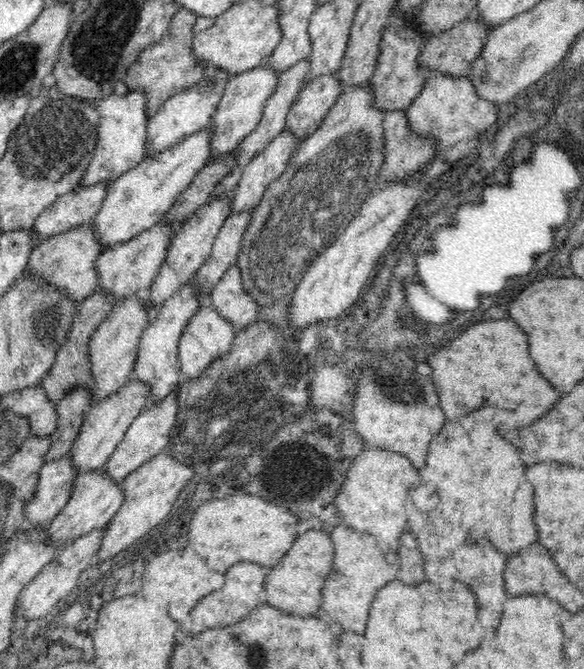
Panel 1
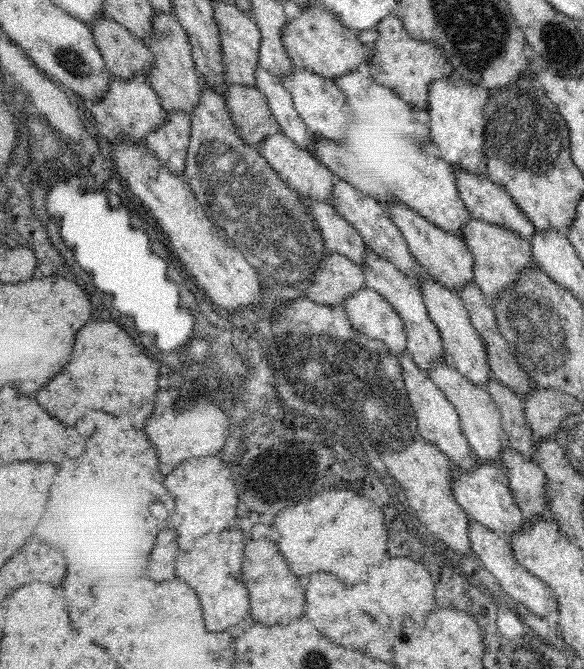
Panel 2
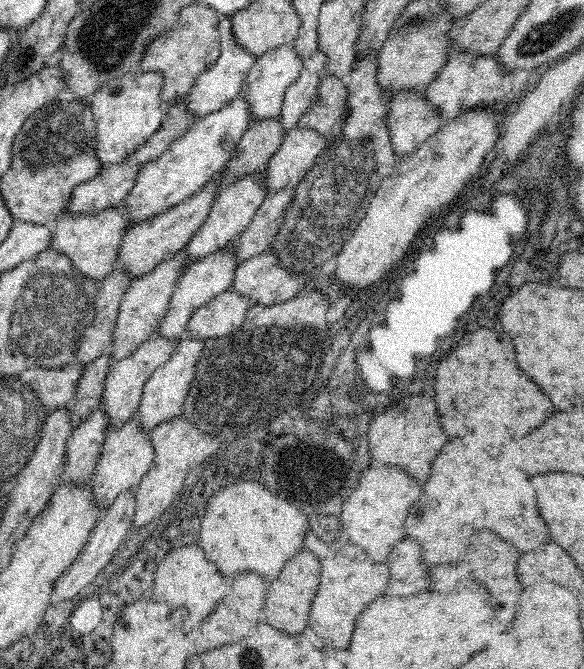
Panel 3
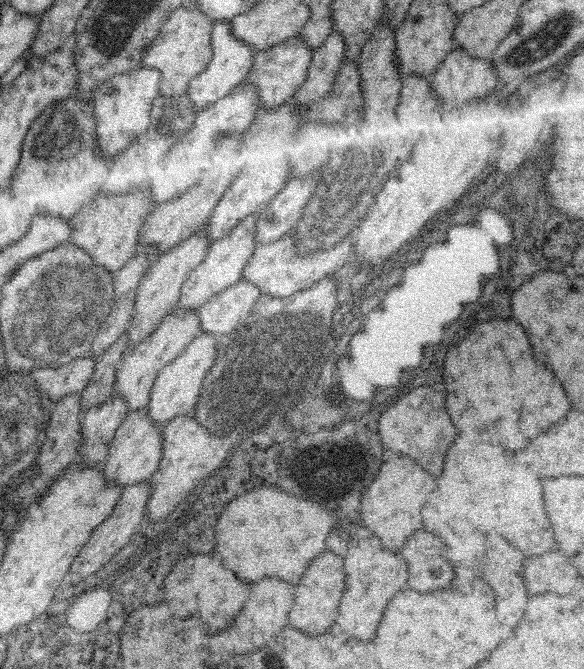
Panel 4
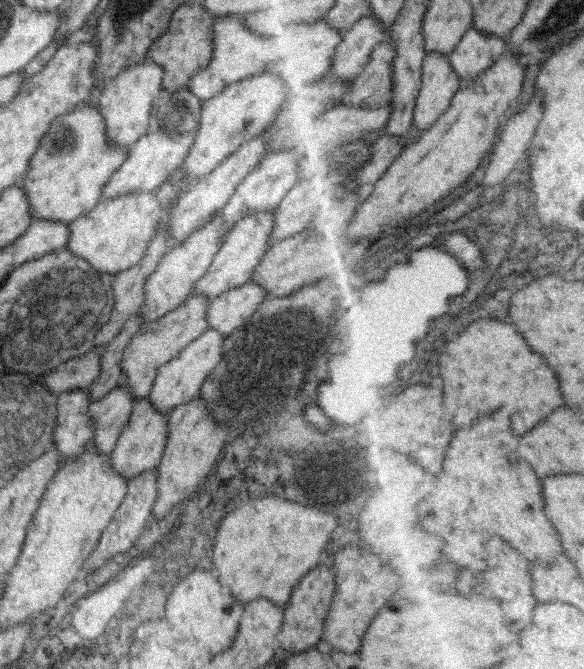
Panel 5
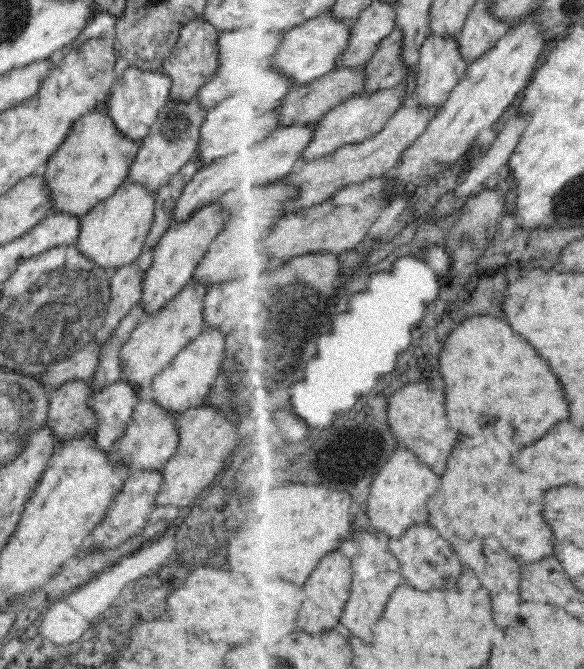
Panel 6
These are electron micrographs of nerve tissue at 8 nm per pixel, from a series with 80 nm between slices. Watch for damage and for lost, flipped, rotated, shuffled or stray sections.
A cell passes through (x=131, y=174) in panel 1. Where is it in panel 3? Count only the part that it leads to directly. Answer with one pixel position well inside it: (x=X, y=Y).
(x=184, y=170)

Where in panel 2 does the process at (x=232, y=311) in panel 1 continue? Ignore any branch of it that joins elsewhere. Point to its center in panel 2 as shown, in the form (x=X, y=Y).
(x=338, y=277)

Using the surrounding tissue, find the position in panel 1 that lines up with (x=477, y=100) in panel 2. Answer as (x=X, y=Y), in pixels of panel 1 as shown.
(x=105, y=107)

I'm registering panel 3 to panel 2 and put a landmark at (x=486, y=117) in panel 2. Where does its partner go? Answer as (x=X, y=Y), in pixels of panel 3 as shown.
(x=92, y=125)

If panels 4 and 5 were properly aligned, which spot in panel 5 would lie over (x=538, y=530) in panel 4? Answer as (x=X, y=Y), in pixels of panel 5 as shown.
(x=533, y=529)

